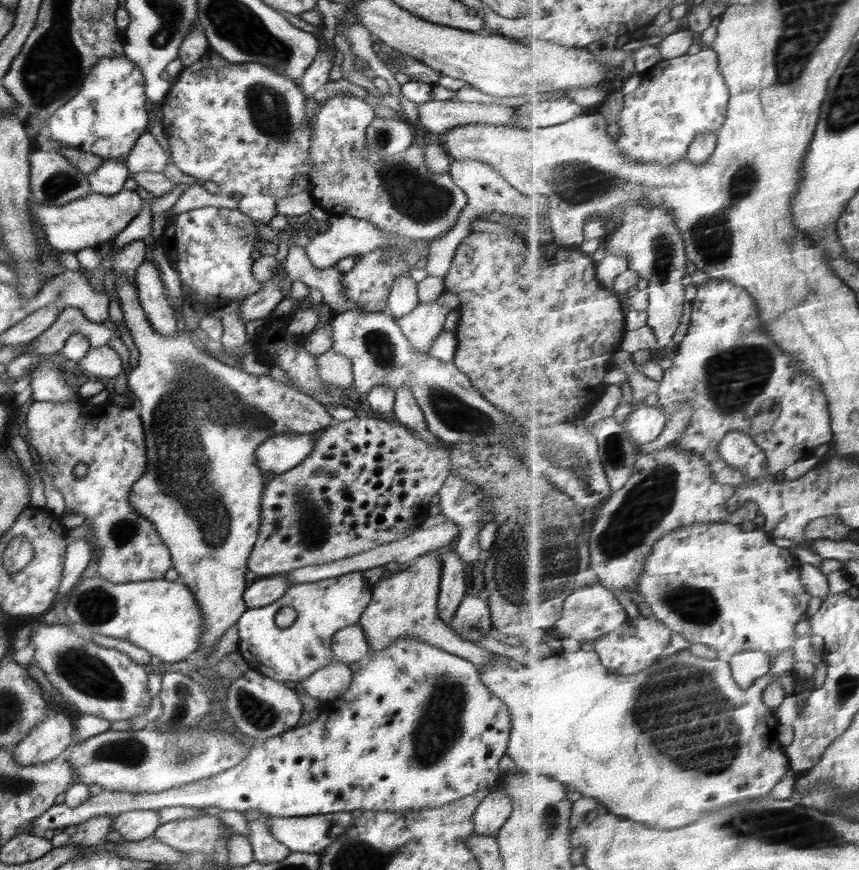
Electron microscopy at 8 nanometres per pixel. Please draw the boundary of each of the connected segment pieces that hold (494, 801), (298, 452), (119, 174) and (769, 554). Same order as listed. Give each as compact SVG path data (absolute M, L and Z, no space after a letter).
M503 789L490 792L478 804L474 816L475 834L496 836L512 812L512 800Z
M276 434L256 449L256 466L265 476L279 475L294 468L314 450L315 434Z
M104 159L94 172L87 175L87 179L94 193L113 195L124 188L129 176L131 174L125 163L118 162L118 159Z
M725 522L696 523L679 528L677 531L669 532L662 540L658 540L658 544L654 548L654 554L648 560L646 573L642 575L641 582L638 584L638 596L641 596L646 604L649 604L652 608L657 618L669 625L675 633L683 634L690 642L705 644L715 653L729 658L748 650L762 650L767 653L777 652L778 654L780 652L794 653L799 638L796 635L796 628L804 620L804 614L810 610L813 594L806 592L806 585L804 585L802 576L804 568L802 562L794 556L790 547L781 548L776 546L774 539L775 537L763 528L744 531L741 525Z

